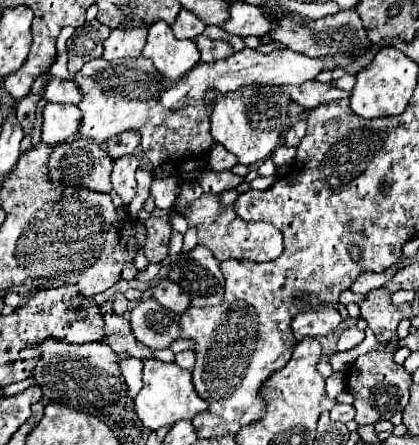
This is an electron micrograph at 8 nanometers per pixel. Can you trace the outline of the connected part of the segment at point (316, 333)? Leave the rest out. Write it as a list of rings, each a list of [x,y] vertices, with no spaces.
[[[331,308],[331,310],[323,310],[323,312],[303,312],[303,314],[297,314],[291,322],[293,326],[293,334],[299,340],[303,340],[305,336],[311,336],[311,338],[319,338],[319,336],[325,336],[329,334],[331,330],[335,330],[341,322],[341,316],[337,312],[337,308]]]

